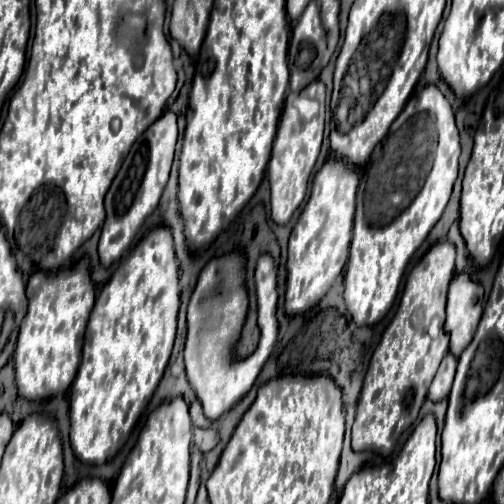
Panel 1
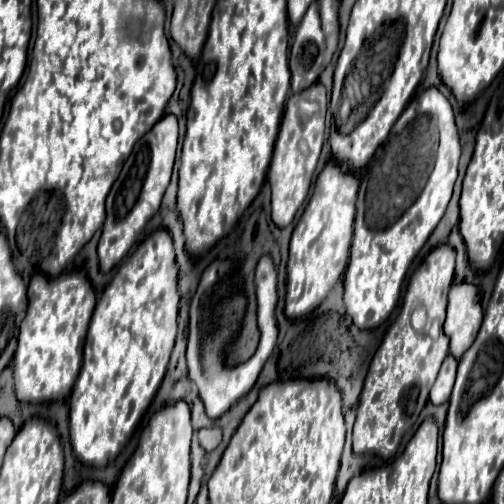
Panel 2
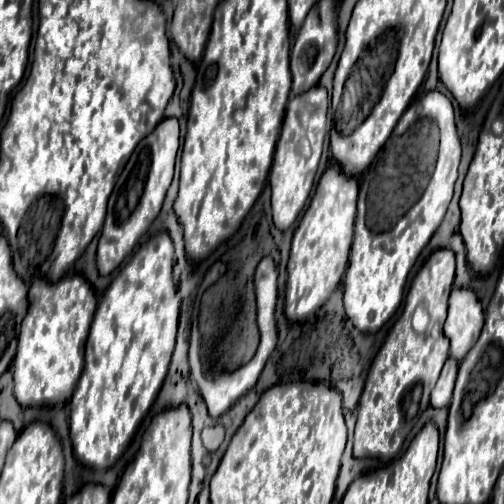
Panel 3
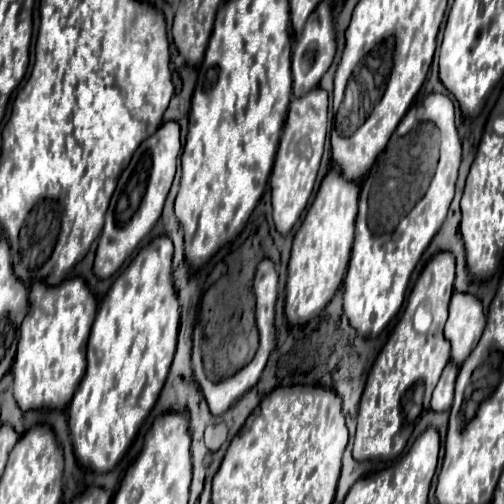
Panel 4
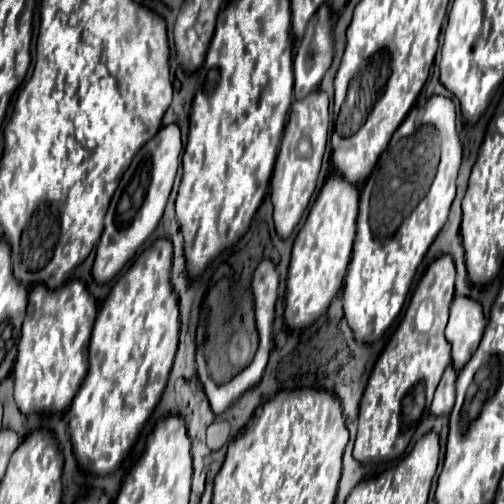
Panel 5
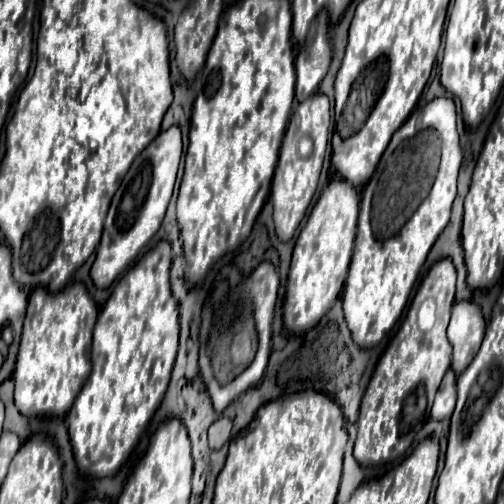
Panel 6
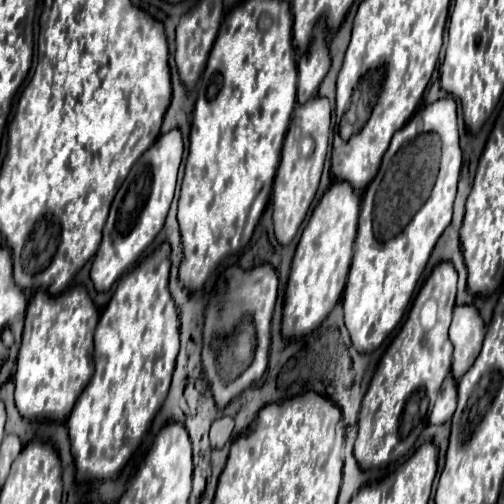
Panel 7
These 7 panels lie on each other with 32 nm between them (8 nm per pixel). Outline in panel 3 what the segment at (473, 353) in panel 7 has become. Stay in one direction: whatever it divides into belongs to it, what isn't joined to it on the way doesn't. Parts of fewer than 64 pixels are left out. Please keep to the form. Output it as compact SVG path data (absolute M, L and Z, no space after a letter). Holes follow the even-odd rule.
M454 288L450 294L444 336L450 340L450 356L456 362L462 362L470 348L476 344L482 326L484 312L476 294L472 290Z

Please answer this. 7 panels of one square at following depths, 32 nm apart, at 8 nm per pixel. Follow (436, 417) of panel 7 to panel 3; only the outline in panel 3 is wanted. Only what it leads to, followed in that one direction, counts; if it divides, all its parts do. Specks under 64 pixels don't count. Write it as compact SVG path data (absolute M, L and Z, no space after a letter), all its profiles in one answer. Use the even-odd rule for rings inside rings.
M448 358L444 368L442 368L442 374L440 374L440 378L438 378L438 382L436 382L434 390L432 390L432 396L430 396L432 408L448 408L450 406L456 372L458 372L458 362Z

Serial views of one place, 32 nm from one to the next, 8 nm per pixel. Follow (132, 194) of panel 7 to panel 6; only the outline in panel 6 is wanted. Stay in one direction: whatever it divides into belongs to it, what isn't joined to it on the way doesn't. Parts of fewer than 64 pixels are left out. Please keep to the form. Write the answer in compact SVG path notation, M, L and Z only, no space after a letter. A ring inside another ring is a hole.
M172 126L166 132L160 132L156 140L134 160L132 168L128 170L128 176L124 176L120 188L116 190L116 196L112 198L104 222L104 234L90 270L96 288L100 290L108 288L138 258L140 250L158 232L174 192L180 158L182 158L182 136L180 128Z

